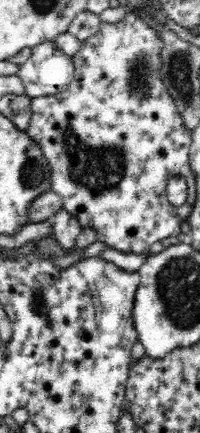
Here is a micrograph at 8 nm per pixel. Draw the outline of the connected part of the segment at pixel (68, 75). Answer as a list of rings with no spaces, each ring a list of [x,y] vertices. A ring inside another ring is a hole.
[[[53,40],[32,48],[32,56],[20,64],[17,75],[32,98],[54,96],[68,88],[75,76],[73,57],[58,51]]]

